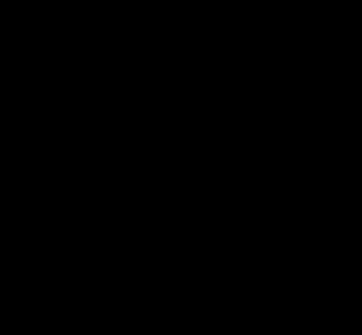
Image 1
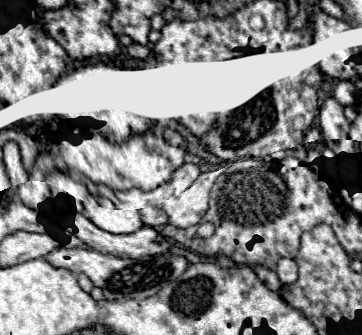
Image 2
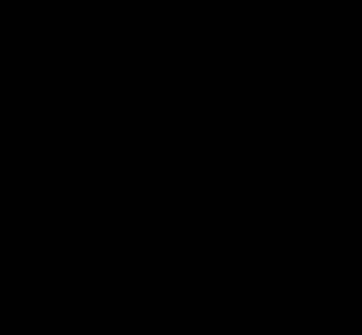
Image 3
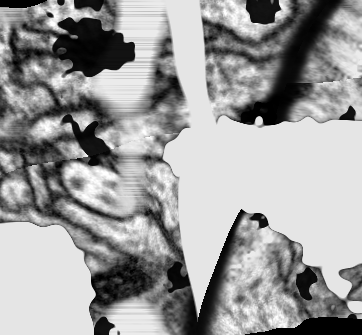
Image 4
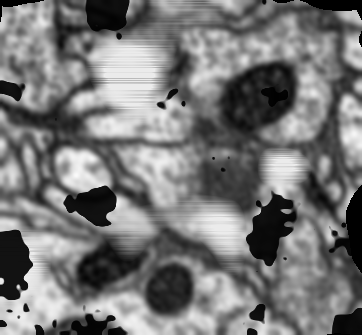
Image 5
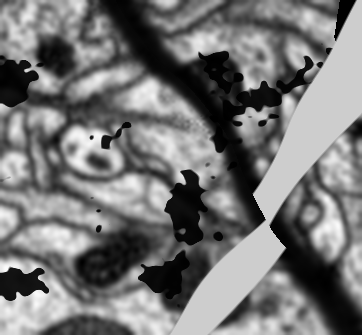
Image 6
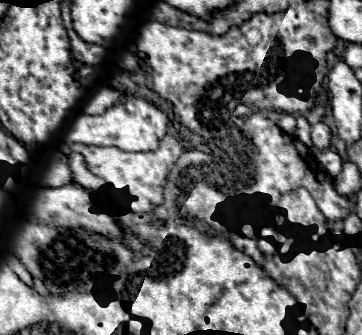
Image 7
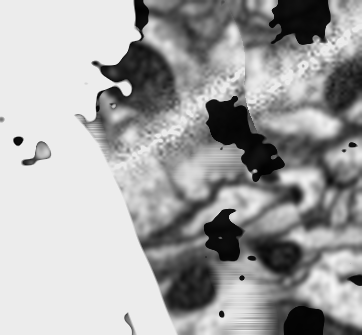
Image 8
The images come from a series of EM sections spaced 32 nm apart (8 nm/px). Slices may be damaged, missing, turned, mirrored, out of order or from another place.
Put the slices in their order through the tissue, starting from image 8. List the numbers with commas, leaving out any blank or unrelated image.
8, 6, 4, 5, 7, 2

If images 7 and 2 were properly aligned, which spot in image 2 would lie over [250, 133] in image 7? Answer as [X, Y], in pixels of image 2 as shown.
[283, 176]

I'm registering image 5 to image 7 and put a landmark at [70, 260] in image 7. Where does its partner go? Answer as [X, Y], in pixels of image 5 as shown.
[107, 261]

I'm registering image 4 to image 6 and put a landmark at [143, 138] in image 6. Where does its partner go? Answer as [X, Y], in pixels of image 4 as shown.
[148, 178]

